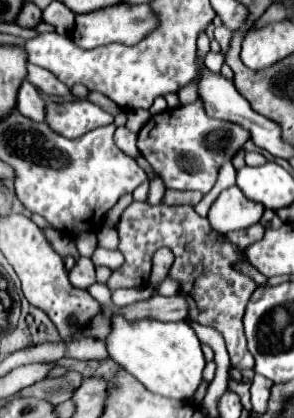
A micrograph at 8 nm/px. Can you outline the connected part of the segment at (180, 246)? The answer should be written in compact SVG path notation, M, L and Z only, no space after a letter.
M133 202L123 212L117 230L121 240L119 250L125 256L125 262L111 274L107 286L111 290L145 286L149 282L153 254L161 246L171 248L175 259L169 276L179 282L181 296L187 300L187 320L213 326L223 334L231 354L231 366L235 370L253 368L255 362L247 350L247 340L243 334L243 312L257 284L247 274L235 270L235 264L247 260L245 252L231 244L225 234L215 232L209 220L199 216L193 206L151 206L145 202Z

